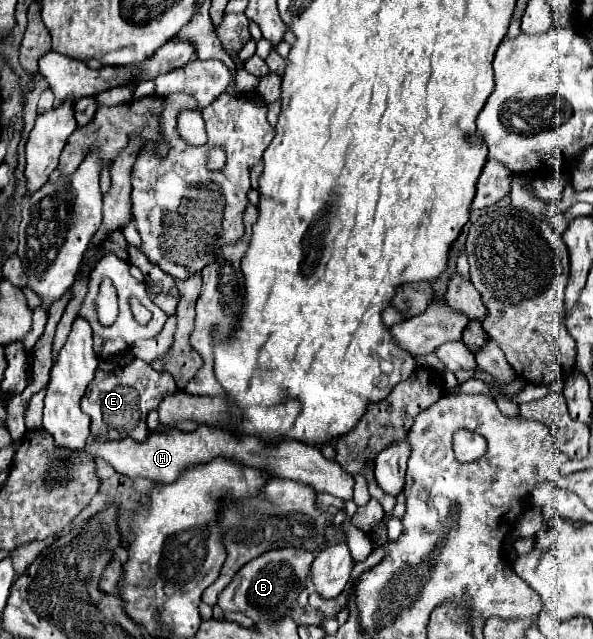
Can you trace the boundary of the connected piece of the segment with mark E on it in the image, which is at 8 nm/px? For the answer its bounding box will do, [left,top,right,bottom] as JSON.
[82,359,178,441]

